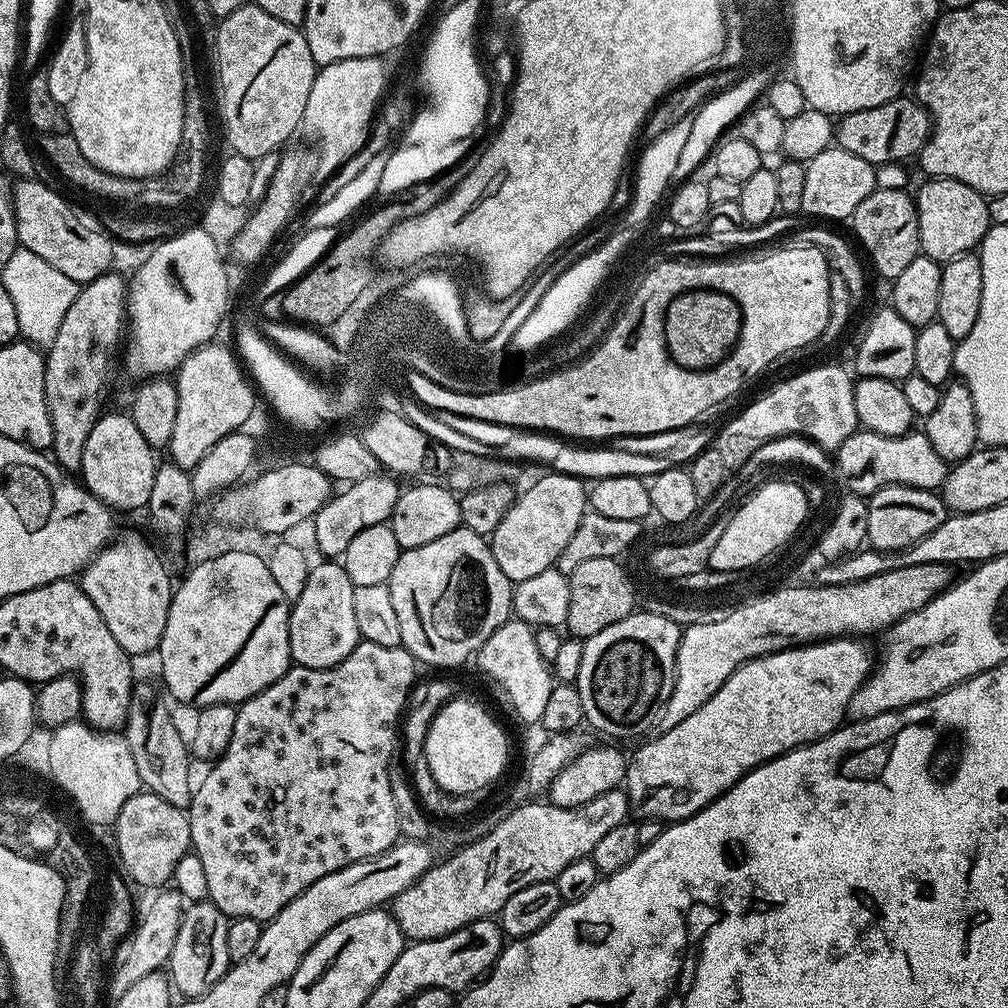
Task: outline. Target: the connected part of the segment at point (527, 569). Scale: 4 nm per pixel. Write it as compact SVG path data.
M549 471L547 475L534 481L521 496L519 493L513 499L502 522L498 522L490 537L494 562L502 566L502 574L506 574L513 585L553 567L590 508L589 489L581 477L554 471Z

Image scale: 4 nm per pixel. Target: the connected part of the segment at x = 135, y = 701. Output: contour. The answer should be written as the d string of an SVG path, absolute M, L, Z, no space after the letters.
M148 680L137 681L134 685L129 693L131 702L124 723L124 737L130 746L140 783L147 791L165 798L175 808L187 809L194 791L194 782L190 780L192 758L189 745L179 735L161 689Z

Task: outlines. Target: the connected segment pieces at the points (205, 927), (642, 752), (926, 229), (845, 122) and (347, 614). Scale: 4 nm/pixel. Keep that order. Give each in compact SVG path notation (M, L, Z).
M192 902L185 907L184 917L178 926L178 938L174 938L174 950L170 954L166 965L167 975L170 977L170 984L176 988L184 998L191 998L202 995L206 990L210 990L217 982L224 977L225 972L230 967L230 959L227 954L227 930L230 920L225 916L218 906L210 902Z
M856 638L817 640L811 644L801 644L795 648L783 648L781 652L771 652L769 656L759 656L756 660L746 662L741 668L734 670L734 674L730 674L730 678L726 678L726 682L722 687L706 703L698 706L698 710L694 710L694 714L690 714L690 718L678 722L678 726L674 726L669 732L660 732L657 735L657 740L652 740L649 744L642 745L637 750L636 757L633 760L631 757L630 763L626 768L626 791L631 811L635 815L637 812L637 817L656 819L663 822L685 820L694 813L702 811L707 804L711 804L712 801L728 791L729 788L733 788L743 778L745 772L752 771L752 769L763 764L766 760L778 758L782 754L800 747L802 744L812 744L815 740L820 740L822 737L829 736L830 733L835 732L837 728L845 723L850 698L854 698L854 694L868 679L874 667L873 657L871 660L868 657L867 650L859 643L861 641Z
M945 176L928 178L925 181L914 192L921 253L934 261L947 262L963 252L979 249L990 227L988 200L984 193L975 192L970 186Z
M901 94L895 100L870 110L858 110L839 117L834 140L839 147L866 158L873 166L898 164L919 157L932 132L932 118L919 100L908 94Z
M320 562L309 571L302 594L288 613L290 654L301 668L332 668L347 658L362 637L354 619L354 586L343 563Z

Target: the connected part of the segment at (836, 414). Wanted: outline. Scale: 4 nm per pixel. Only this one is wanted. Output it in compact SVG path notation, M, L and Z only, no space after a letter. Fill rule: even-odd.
M820 364L774 385L765 396L746 405L714 440L714 447L722 454L728 469L740 470L764 443L784 436L807 437L825 450L840 448L846 438L858 431L860 422L855 409L854 376L849 372L840 364Z

